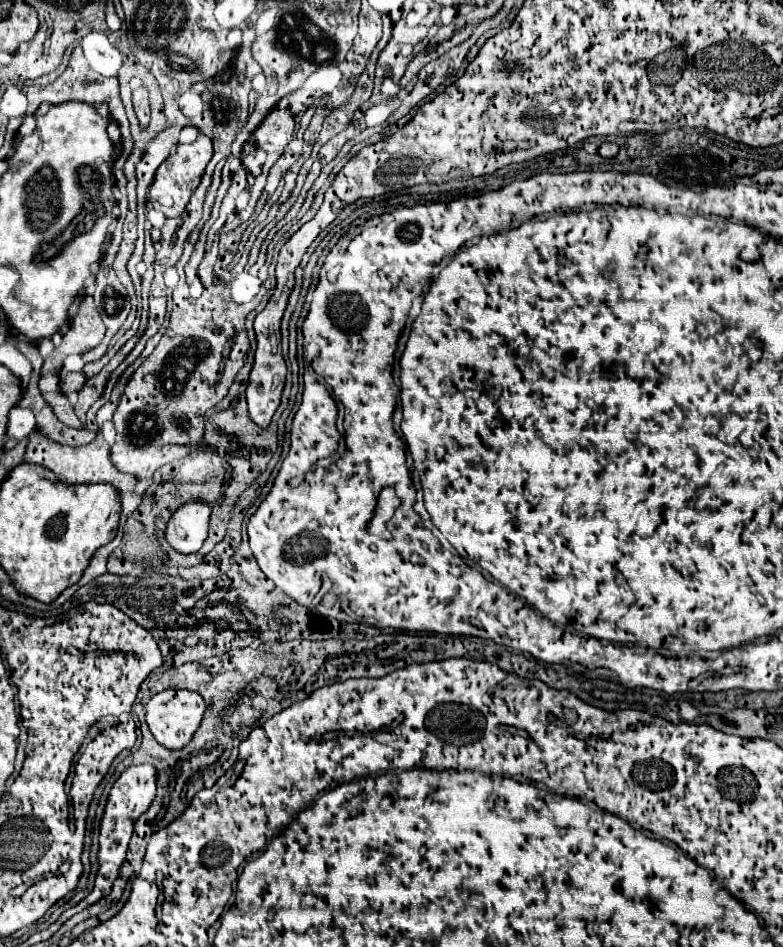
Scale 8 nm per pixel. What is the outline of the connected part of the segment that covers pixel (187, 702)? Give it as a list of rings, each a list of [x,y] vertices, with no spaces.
[[[169,689],[169,691],[161,691],[149,699],[145,719],[147,719],[149,731],[153,733],[157,743],[167,747],[169,751],[175,751],[175,749],[183,749],[193,739],[195,731],[201,725],[205,709],[207,709],[207,705],[199,693],[193,693],[187,689],[179,689],[179,691]]]

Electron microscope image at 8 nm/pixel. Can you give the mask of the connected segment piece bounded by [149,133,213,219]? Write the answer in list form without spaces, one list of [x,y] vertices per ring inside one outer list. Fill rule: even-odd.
[[[199,133],[199,137],[197,137],[195,143],[179,145],[179,147],[177,147],[177,153],[175,153],[175,155],[169,155],[169,157],[161,163],[161,167],[159,167],[157,173],[155,173],[153,183],[151,183],[151,187],[149,187],[149,195],[151,195],[151,199],[153,199],[153,209],[155,209],[155,211],[161,211],[161,213],[163,213],[165,217],[169,217],[169,219],[171,219],[171,217],[179,217],[179,215],[185,211],[185,207],[187,207],[187,203],[189,203],[193,191],[195,191],[197,185],[201,183],[201,177],[203,177],[205,167],[207,167],[207,163],[211,161],[211,157],[213,157],[213,143],[211,143],[211,139],[209,139],[207,135],[203,135],[203,133]]]

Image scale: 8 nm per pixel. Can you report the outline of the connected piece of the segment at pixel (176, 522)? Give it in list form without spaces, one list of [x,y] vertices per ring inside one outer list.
[[[191,499],[179,505],[179,509],[171,515],[165,529],[165,543],[181,553],[191,555],[201,549],[207,539],[211,519],[211,505],[203,499]]]

